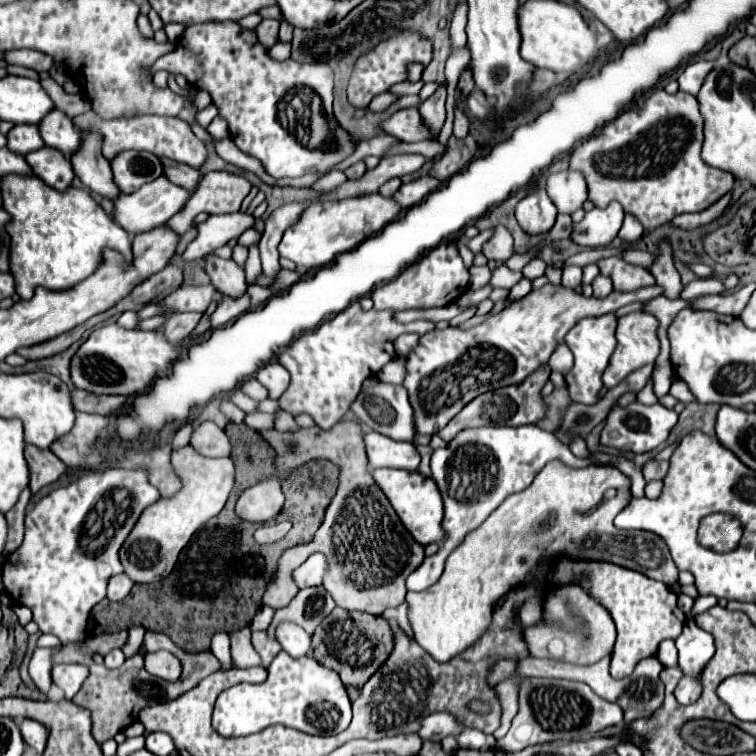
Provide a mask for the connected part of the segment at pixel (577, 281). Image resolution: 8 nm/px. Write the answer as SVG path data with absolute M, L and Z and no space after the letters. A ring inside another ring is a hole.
M567 265L567 267L563 269L561 285L567 287L567 289L577 289L577 287L581 287L581 267L577 267L577 265Z

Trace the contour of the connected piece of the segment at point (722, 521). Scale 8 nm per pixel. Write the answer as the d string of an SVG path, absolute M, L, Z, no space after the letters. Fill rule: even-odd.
M711 513L699 525L699 543L717 553L733 551L743 535L743 525L729 513Z

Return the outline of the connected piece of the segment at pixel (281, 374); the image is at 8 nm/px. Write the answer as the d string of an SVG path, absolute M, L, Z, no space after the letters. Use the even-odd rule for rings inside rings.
M269 361L267 365L263 365L255 379L269 391L269 399L279 399L283 395L283 391L289 385L289 373L277 363L277 361Z

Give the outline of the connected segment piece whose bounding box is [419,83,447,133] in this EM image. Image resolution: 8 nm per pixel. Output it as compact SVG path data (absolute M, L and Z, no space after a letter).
M447 83L439 85L437 91L427 101L423 101L419 107L419 111L423 113L423 119L429 121L435 133L439 133L445 123L445 97L447 97Z

